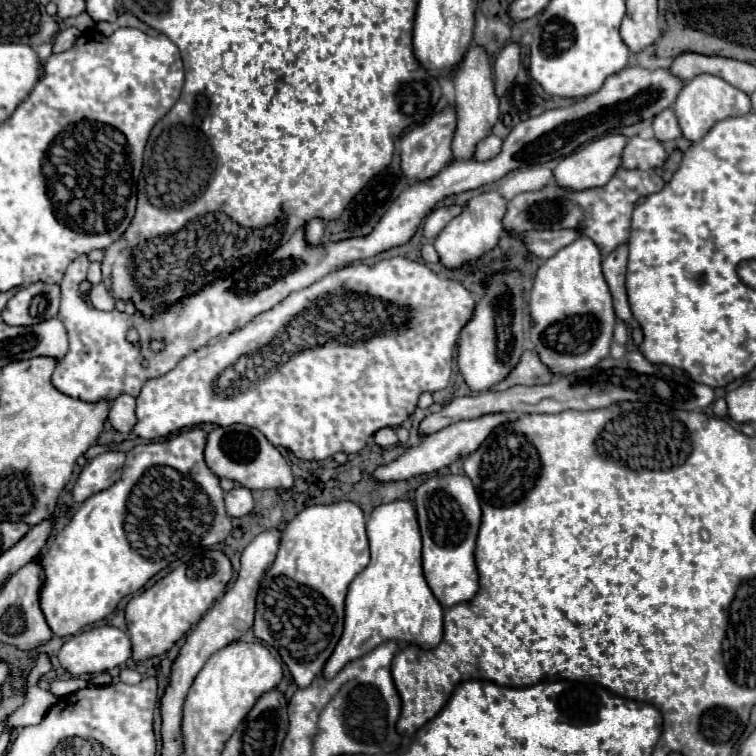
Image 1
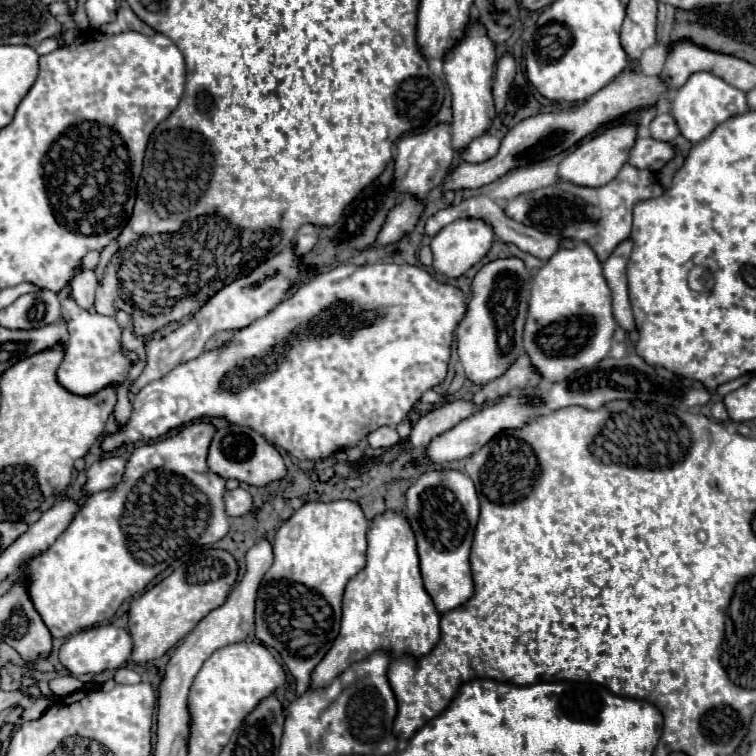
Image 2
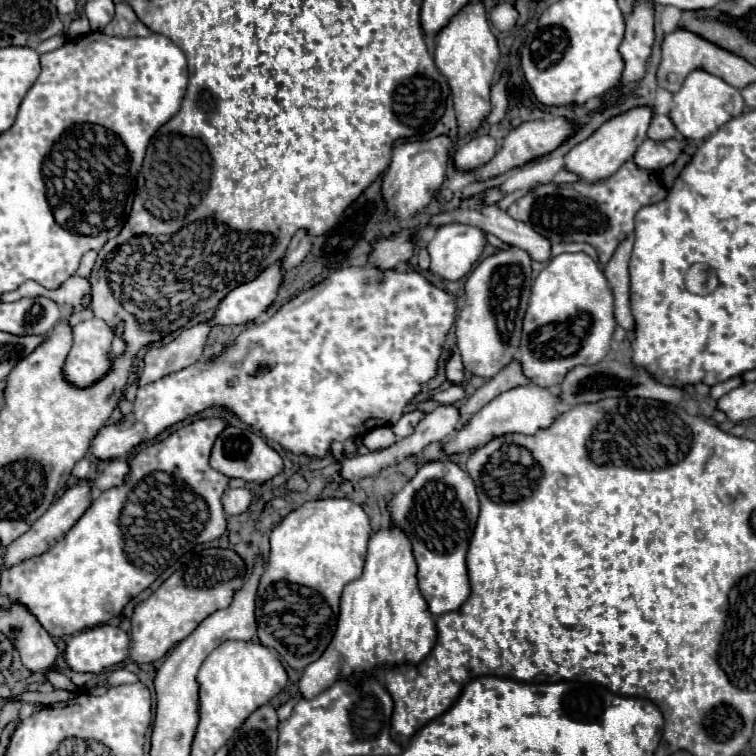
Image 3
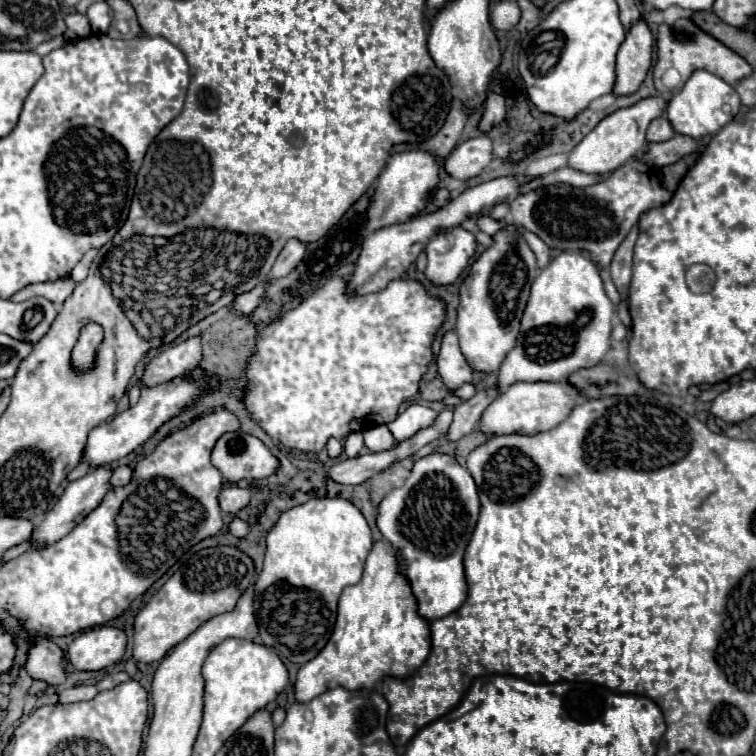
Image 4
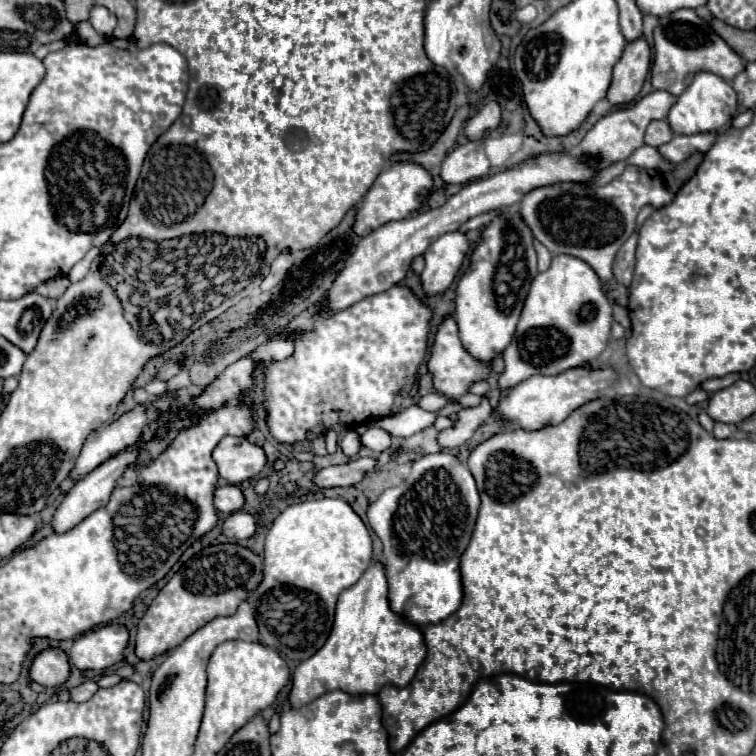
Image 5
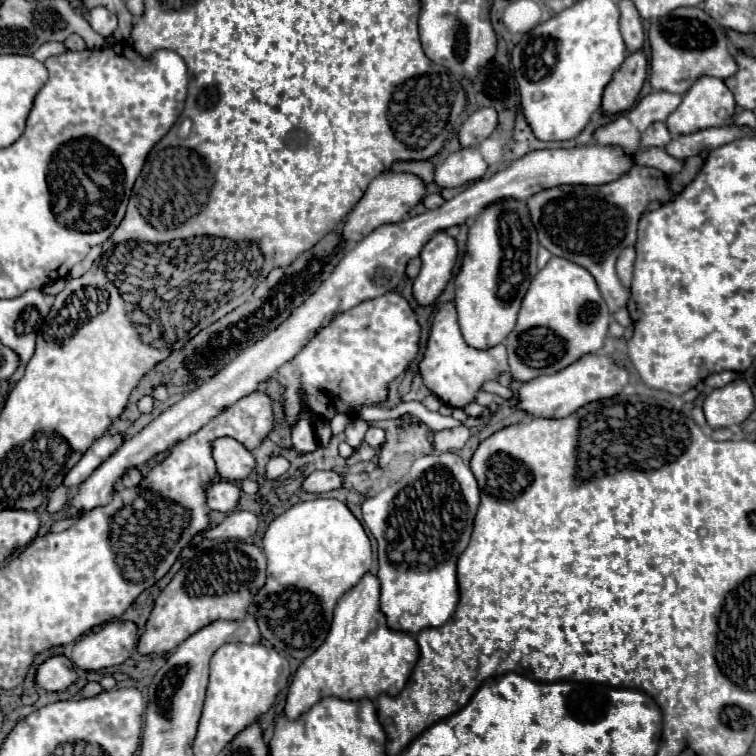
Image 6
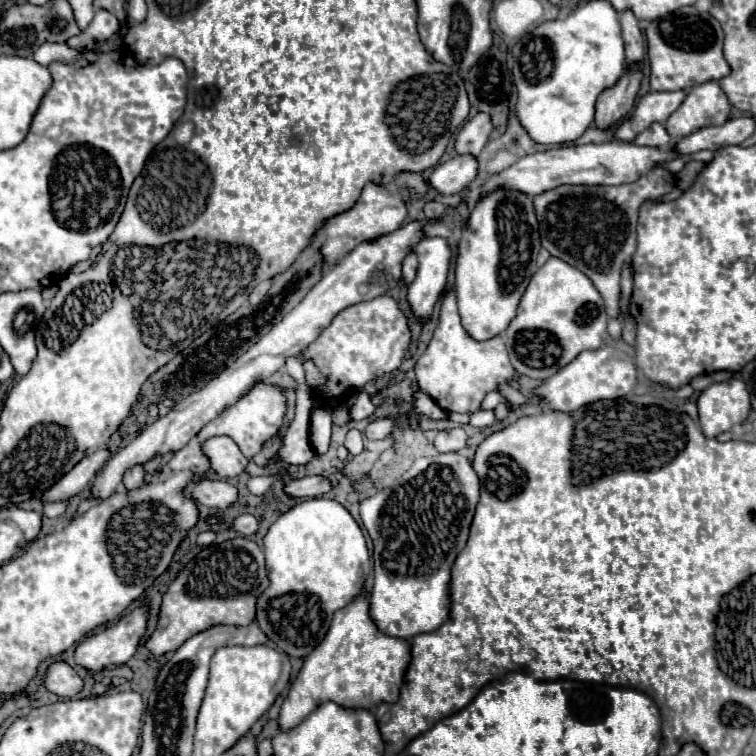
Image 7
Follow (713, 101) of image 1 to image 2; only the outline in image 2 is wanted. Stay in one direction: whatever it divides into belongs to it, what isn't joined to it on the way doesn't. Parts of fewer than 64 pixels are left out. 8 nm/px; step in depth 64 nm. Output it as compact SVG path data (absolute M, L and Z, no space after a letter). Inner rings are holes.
M696 72L688 78L688 82L676 90L676 96L672 100L672 116L682 132L684 138L690 142L700 142L716 128L716 124L722 124L724 120L744 114L748 110L746 104L746 92L726 84L722 78L710 74L710 72Z

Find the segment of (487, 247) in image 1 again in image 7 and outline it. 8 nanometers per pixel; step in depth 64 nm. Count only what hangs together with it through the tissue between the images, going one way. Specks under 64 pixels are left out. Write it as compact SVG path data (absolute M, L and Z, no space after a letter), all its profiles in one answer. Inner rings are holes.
M434 236L424 238L414 252L418 256L420 266L414 282L408 286L408 302L414 314L420 320L426 320L432 314L436 300L446 288L452 250L446 238Z

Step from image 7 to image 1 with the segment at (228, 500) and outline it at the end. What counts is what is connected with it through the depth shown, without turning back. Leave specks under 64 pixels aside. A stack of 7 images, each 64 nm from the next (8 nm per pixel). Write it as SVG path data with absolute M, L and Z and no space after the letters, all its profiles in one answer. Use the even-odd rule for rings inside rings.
M234 486L230 492L224 494L224 500L228 516L246 516L254 508L252 492L244 486Z

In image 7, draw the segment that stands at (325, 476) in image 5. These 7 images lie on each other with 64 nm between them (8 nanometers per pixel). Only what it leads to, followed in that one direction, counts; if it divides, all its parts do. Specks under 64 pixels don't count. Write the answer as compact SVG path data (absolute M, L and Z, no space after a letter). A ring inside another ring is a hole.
M304 476L286 486L286 492L296 498L318 498L332 490L332 484L324 476Z

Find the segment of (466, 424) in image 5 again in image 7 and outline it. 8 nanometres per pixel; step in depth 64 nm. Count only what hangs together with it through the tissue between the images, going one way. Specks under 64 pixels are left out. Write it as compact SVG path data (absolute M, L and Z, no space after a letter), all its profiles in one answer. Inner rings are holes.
M454 428L454 430L444 430L438 432L434 446L438 452L458 452L466 446L466 432L462 428Z

